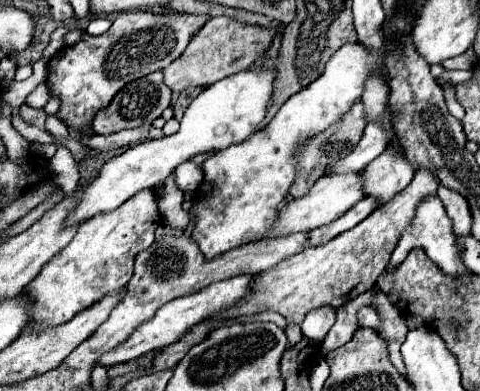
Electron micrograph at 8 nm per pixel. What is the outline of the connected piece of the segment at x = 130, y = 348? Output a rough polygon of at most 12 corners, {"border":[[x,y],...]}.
{"border":[[251,275],[173,299],[95,365],[113,367],[175,343],[249,293]]}

